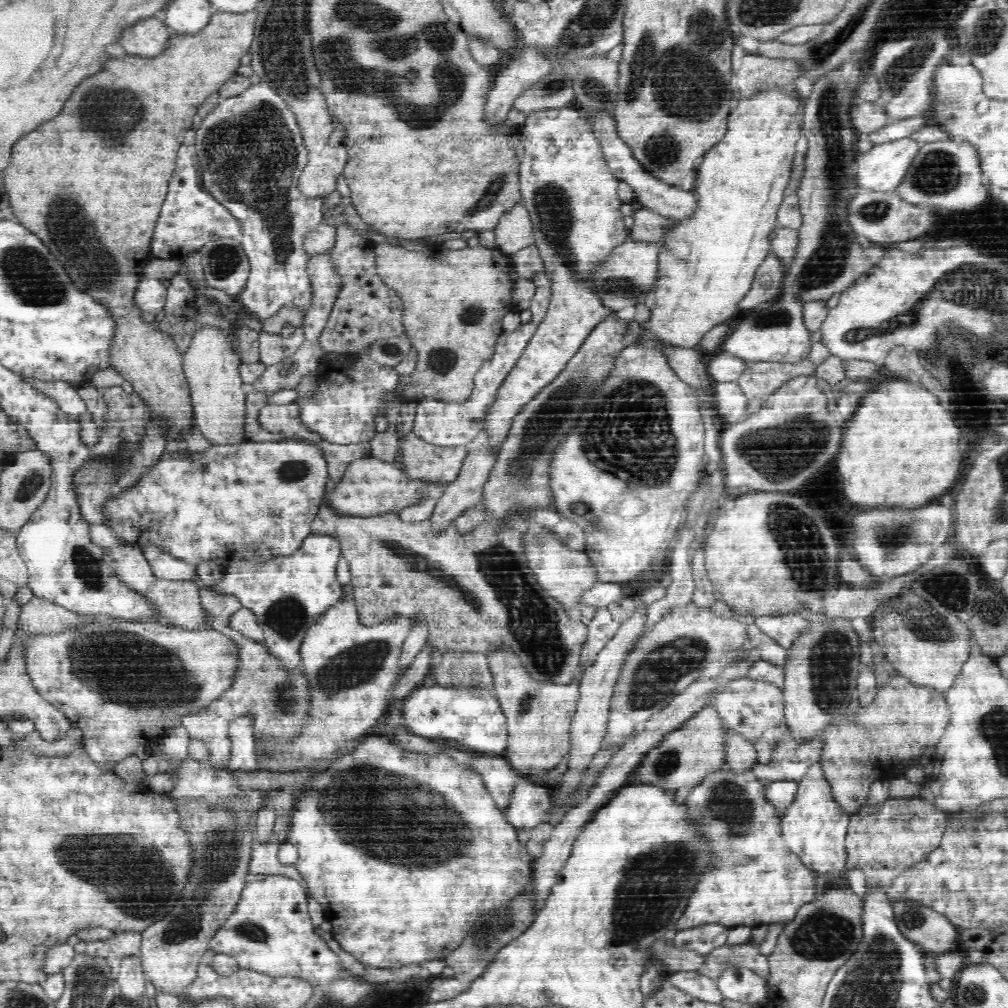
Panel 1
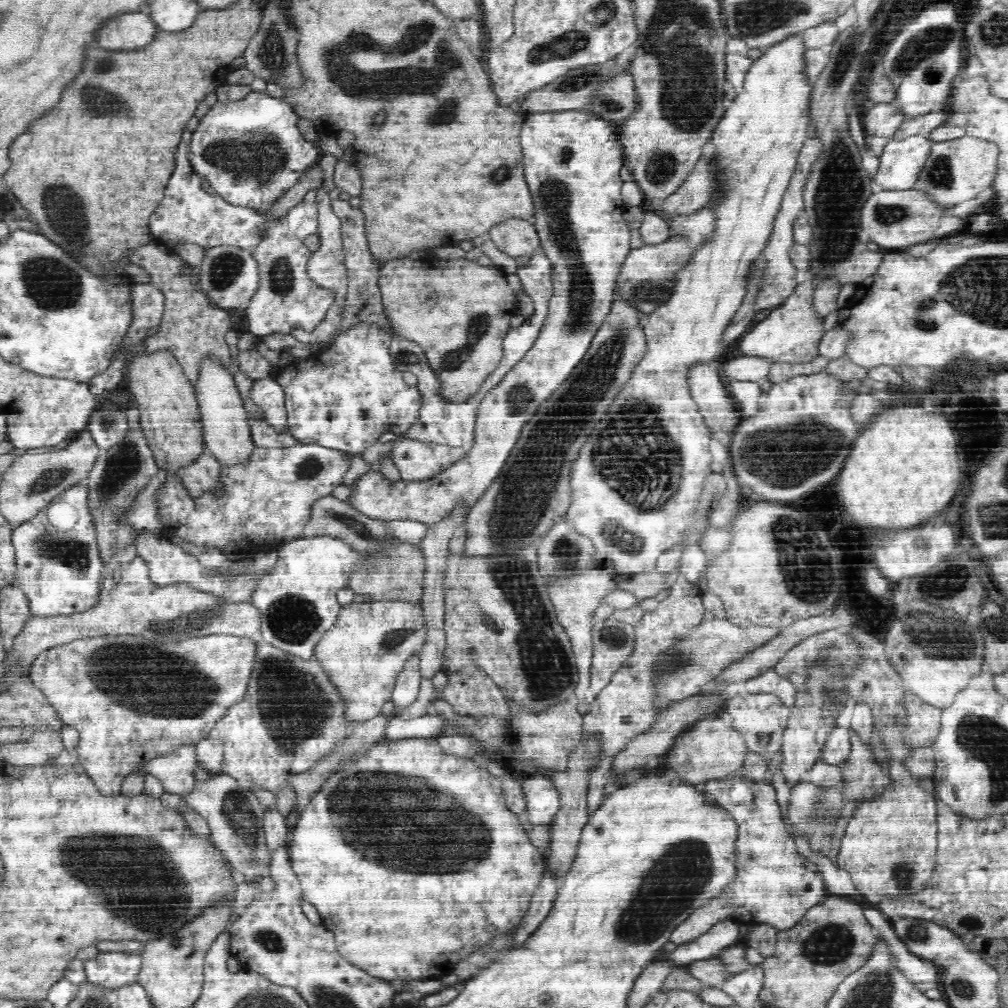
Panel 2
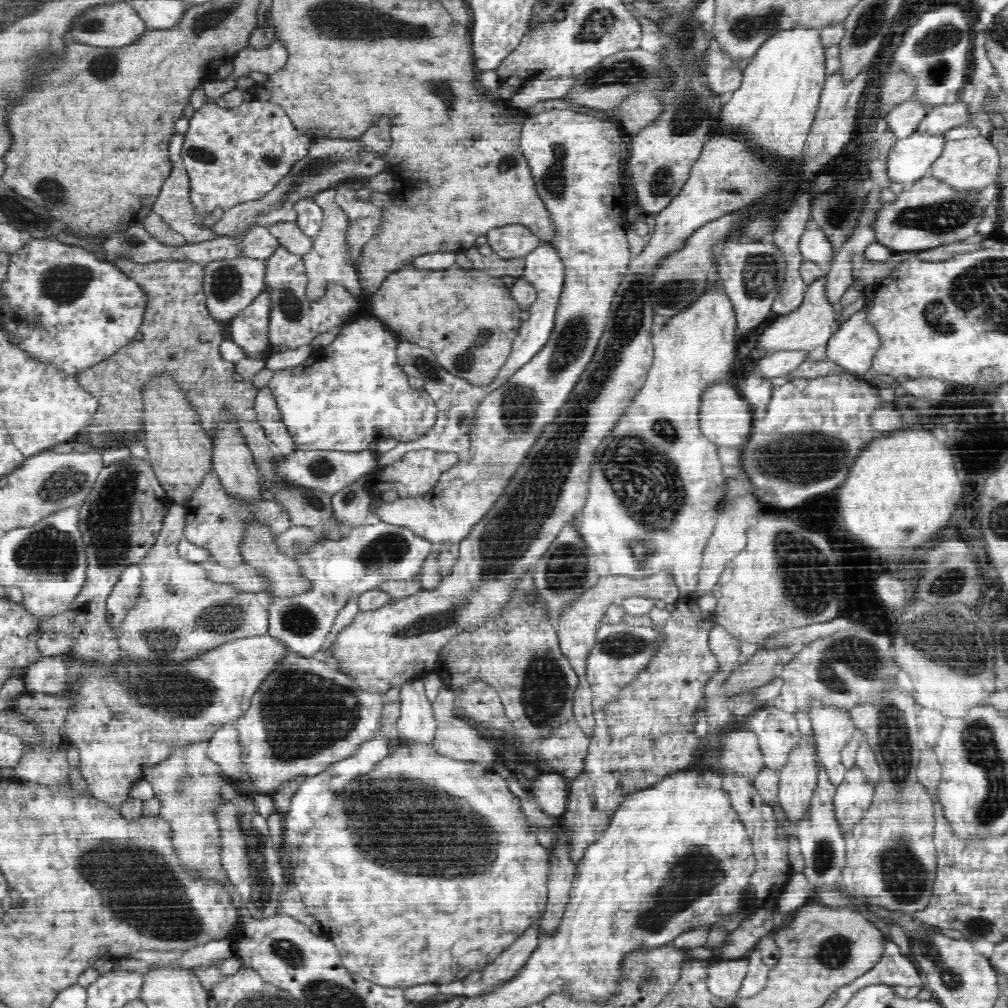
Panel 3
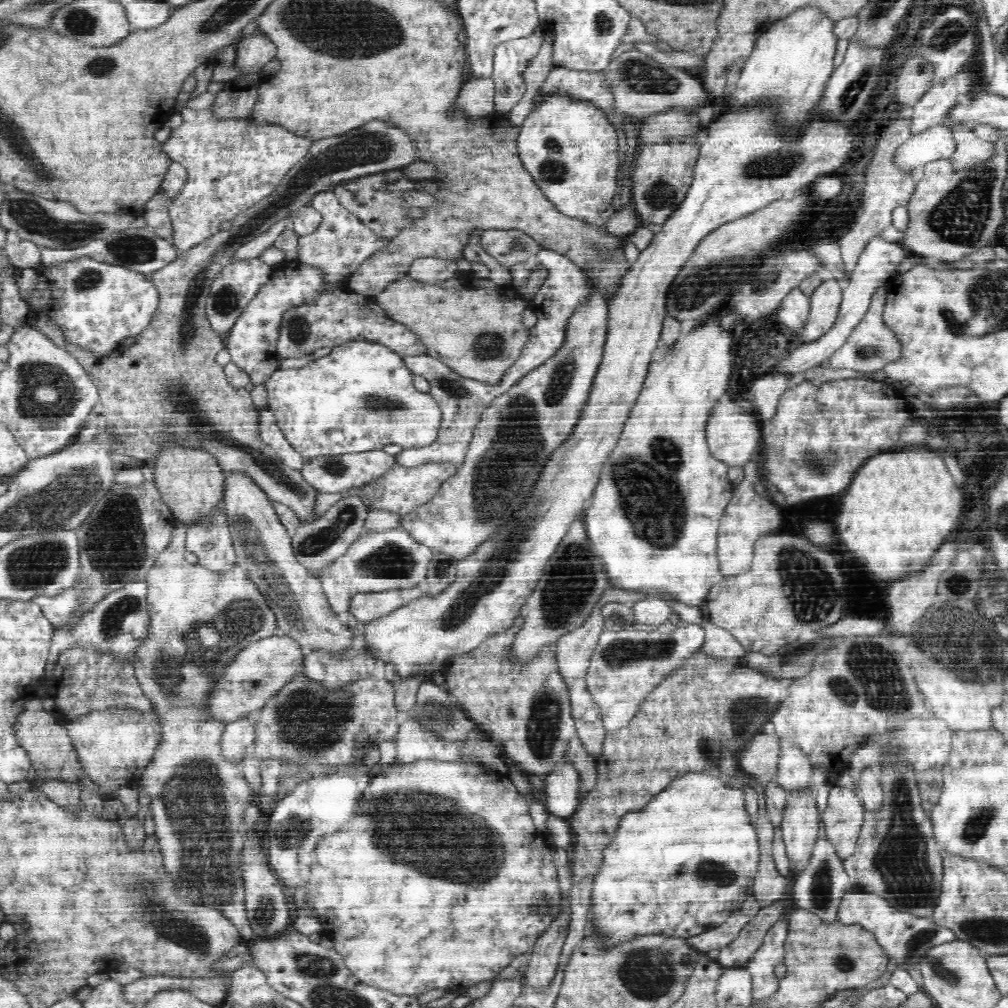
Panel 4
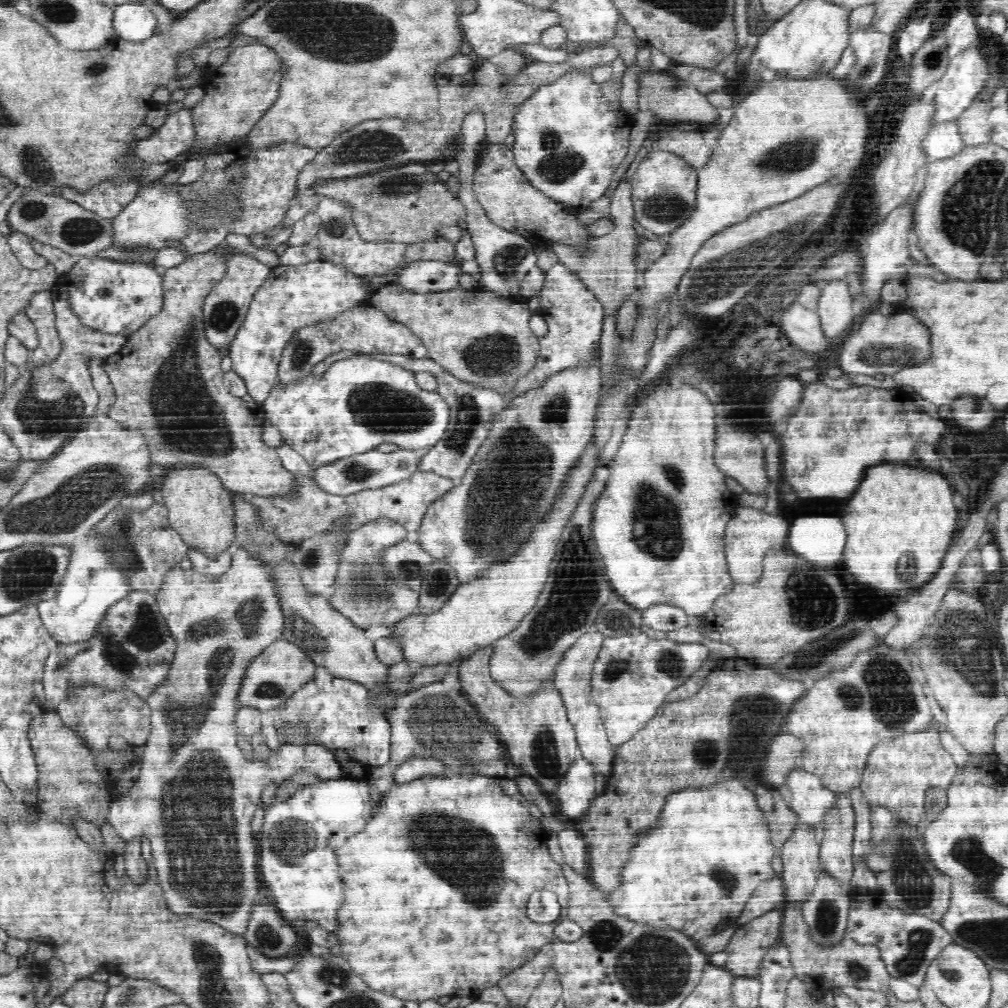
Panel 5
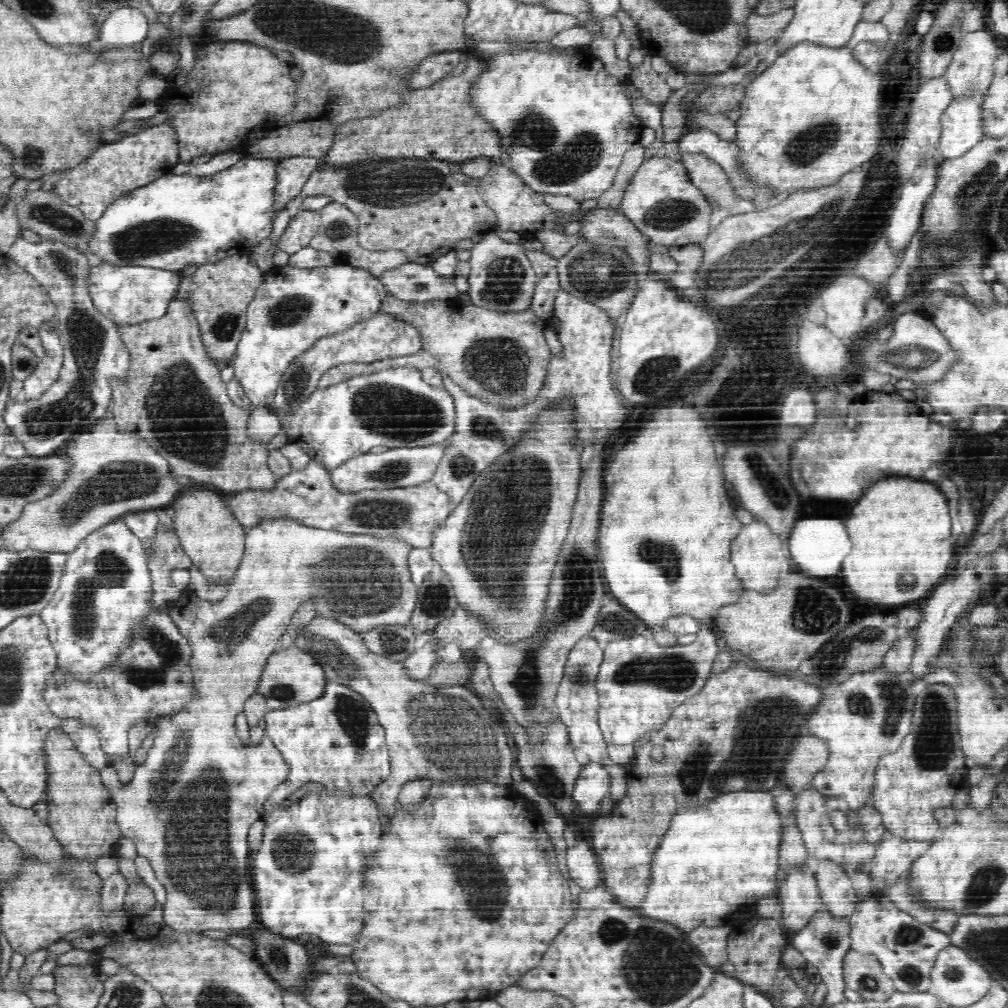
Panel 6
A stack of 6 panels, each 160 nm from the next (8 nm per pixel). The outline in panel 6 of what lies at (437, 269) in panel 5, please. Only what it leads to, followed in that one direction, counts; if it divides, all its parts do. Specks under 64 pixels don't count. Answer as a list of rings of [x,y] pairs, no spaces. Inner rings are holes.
[[[410,264],[382,273],[379,281],[394,298],[402,302],[426,302],[431,299],[452,299],[460,293],[453,278],[442,278],[432,264]]]

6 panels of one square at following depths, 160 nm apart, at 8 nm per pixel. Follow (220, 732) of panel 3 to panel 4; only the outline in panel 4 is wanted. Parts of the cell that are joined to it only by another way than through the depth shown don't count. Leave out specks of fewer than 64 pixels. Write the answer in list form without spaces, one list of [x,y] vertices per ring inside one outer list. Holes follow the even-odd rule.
[[[244,716],[226,723],[220,738],[224,759],[240,762],[252,742],[254,742],[254,725],[250,724],[250,719]]]

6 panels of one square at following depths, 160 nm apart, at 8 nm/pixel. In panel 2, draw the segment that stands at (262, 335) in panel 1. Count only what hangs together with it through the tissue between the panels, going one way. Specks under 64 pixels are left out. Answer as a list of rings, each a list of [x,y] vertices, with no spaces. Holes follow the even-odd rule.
[[[336,197],[331,199],[331,207],[335,214],[340,217],[341,222],[341,239],[345,252],[344,264],[346,265],[348,275],[348,288],[345,300],[346,308],[342,312],[344,313],[342,324],[340,324],[340,328],[338,328],[338,332],[336,332],[334,338],[326,340],[326,342],[314,342],[314,344],[300,346],[300,349],[307,348],[312,353],[328,348],[342,331],[347,331],[351,326],[358,323],[378,324],[378,327],[392,332],[389,320],[384,314],[384,307],[381,301],[381,290],[379,287],[380,266],[377,265],[368,248],[367,236],[365,235],[364,213],[360,209],[360,206],[352,207],[348,201]]]

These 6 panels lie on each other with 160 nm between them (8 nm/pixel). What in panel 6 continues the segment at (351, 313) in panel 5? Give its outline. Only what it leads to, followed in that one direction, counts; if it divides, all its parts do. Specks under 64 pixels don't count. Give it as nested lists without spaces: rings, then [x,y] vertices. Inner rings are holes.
[[[382,311],[372,314],[366,319],[352,323],[346,330],[339,331],[338,334],[323,335],[318,338],[311,347],[303,351],[294,362],[287,367],[275,394],[275,398],[270,405],[270,409],[275,412],[275,416],[282,420],[282,414],[298,410],[299,402],[306,400],[310,394],[319,387],[320,380],[327,374],[332,366],[338,364],[350,364],[350,362],[376,362],[376,360],[406,356],[412,353],[420,353],[423,350],[422,339],[418,334],[418,329],[408,321],[402,321],[398,317],[390,316]]]

